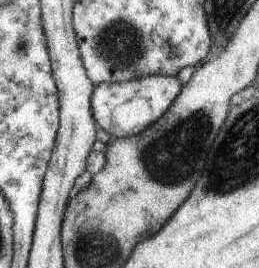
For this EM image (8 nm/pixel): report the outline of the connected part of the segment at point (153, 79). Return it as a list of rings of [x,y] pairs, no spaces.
[[[148,75],[121,83],[100,83],[94,87],[91,96],[92,114],[98,128],[108,132],[112,138],[134,136],[156,122],[181,90],[178,78],[164,75]]]

